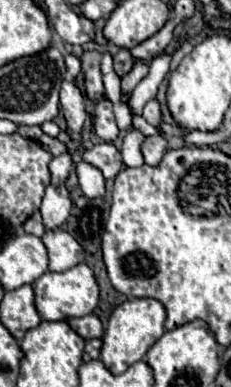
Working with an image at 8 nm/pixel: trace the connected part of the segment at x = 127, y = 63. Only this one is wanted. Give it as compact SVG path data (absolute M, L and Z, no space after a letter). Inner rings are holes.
M120 49L118 55L114 55L114 71L118 75L126 75L132 69L132 65L134 65L134 61L132 61L132 55L128 51Z

